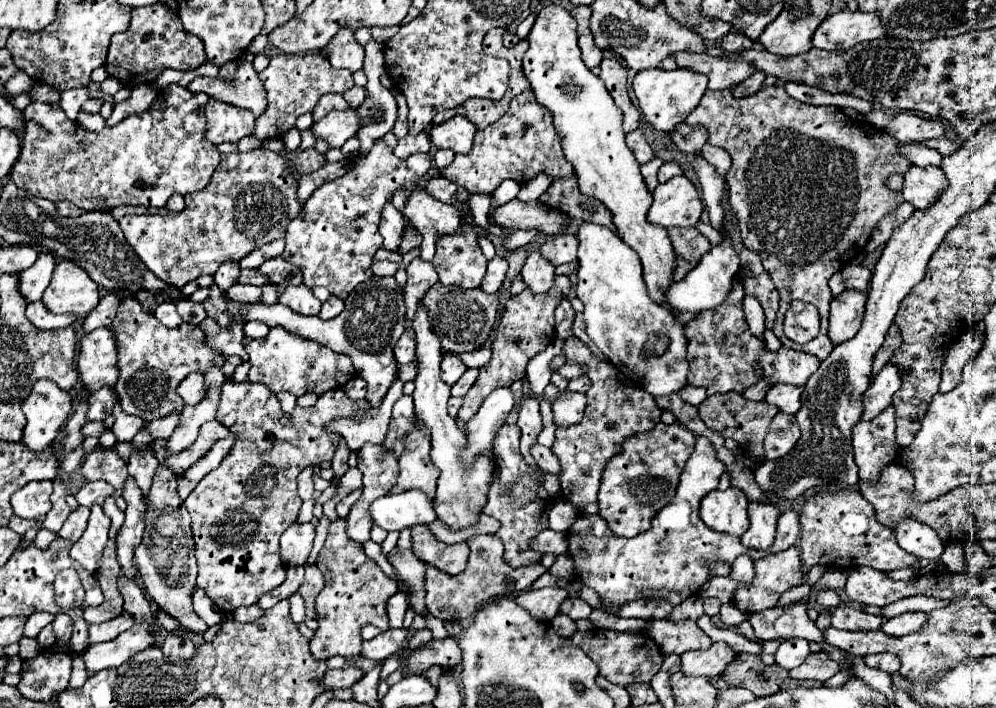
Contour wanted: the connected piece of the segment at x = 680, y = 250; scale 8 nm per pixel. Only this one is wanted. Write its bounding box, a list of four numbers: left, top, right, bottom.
[668,227,712,281]

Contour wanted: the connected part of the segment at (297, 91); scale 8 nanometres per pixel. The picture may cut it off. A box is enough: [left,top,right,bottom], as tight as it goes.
[254,53,354,139]

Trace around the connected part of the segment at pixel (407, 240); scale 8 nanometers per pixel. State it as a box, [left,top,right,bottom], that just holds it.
[398,219,422,255]

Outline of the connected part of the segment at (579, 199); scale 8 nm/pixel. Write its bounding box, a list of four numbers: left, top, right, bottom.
[540,173,614,231]

